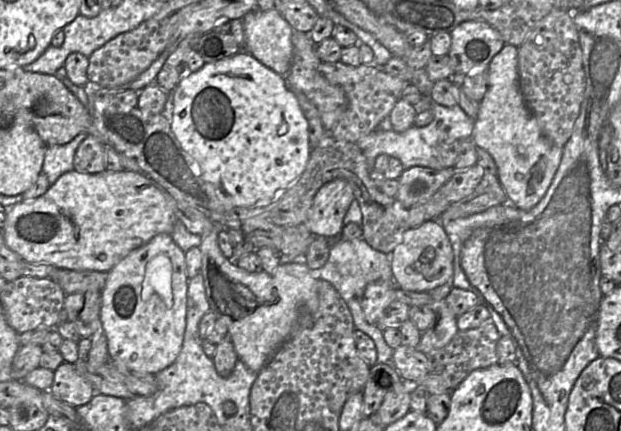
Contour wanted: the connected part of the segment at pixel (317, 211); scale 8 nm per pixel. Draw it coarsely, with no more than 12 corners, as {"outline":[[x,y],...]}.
{"outline":[[345,179],[323,185],[309,211],[309,231],[340,237],[354,199]]}

